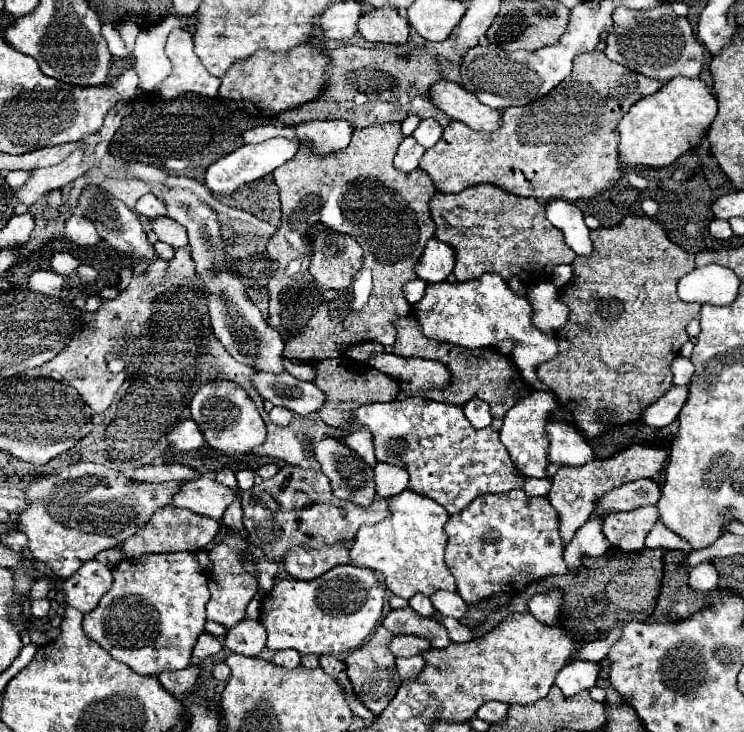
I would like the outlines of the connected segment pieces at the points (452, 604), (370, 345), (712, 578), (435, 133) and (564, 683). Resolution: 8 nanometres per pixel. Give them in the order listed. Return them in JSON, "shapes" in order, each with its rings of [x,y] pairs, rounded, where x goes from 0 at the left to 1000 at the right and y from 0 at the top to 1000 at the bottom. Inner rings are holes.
{"shapes":[[[[586,807],[581,816],[583,829],[589,832],[591,840],[597,843],[610,843],[621,846],[624,837],[629,835],[629,827],[624,827],[624,818],[616,810],[602,810],[602,807]]],[[[492,466],[492,469],[473,471],[465,482],[476,493],[495,493],[503,482],[516,482],[516,471],[513,469],[505,469],[505,466]]],[[[941,769],[938,775],[933,775],[933,780],[927,780],[927,802],[938,805],[938,807],[960,807],[965,802],[965,783],[960,777],[957,769]]],[[[570,163],[565,165],[565,171],[559,173],[559,179],[554,182],[554,187],[567,198],[567,201],[581,201],[589,195],[589,190],[594,187],[594,173],[583,165],[583,163]]],[[[772,903],[763,906],[747,925],[747,936],[758,949],[774,949],[785,941],[796,941],[801,936],[806,919],[806,908],[796,903]]]]}

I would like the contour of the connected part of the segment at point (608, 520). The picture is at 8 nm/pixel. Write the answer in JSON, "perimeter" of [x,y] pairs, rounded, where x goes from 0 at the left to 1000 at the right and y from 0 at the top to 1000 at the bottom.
{"perimeter":[[[858,693],[855,698],[809,701],[809,728],[836,753],[866,750],[866,736],[884,712],[882,693]]]}

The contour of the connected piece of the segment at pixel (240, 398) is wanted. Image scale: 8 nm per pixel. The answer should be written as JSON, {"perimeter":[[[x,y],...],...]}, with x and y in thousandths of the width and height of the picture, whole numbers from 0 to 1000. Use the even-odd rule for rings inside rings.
{"perimeter":[[[282,520],[258,545],[258,572],[269,583],[277,608],[293,619],[317,624],[331,622],[358,602],[358,581],[331,534],[312,520]]]}

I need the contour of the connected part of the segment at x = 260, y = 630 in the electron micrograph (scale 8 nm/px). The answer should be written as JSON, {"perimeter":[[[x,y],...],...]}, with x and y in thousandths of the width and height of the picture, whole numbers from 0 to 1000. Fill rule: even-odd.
{"perimeter":[[[328,846],[306,859],[301,881],[315,892],[344,898],[358,884],[358,859],[349,848]]]}

